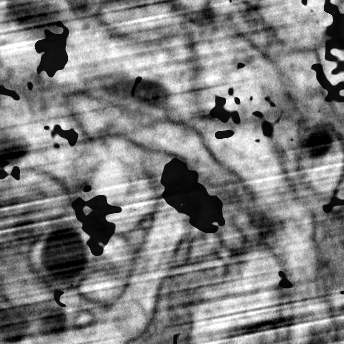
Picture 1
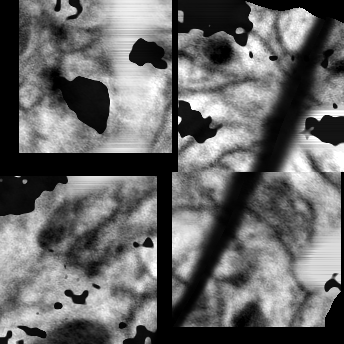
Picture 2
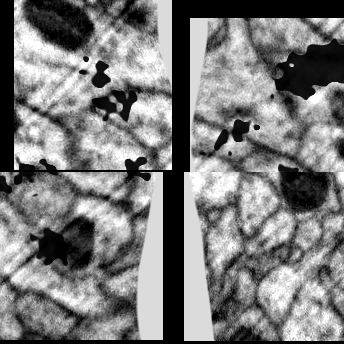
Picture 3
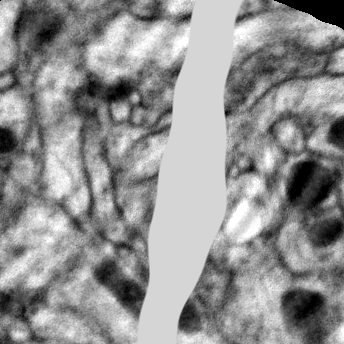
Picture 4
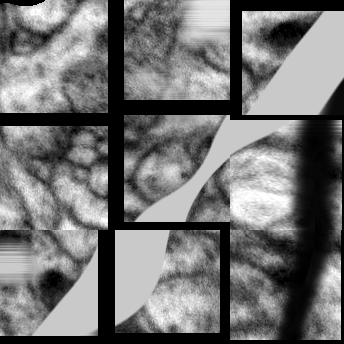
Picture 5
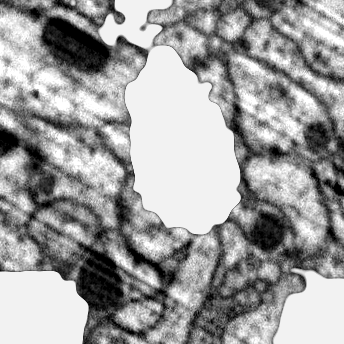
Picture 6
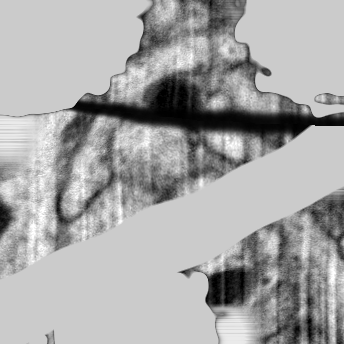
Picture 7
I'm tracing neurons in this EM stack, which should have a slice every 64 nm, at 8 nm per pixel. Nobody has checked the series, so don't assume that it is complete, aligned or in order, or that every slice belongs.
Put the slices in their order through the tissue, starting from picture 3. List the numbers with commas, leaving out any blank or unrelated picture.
3, 7, 6, 1, 4, 2, 5

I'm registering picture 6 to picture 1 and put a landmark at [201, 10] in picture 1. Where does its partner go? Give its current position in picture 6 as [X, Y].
[237, 41]

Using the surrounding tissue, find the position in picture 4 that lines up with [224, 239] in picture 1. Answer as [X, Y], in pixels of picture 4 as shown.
[127, 109]

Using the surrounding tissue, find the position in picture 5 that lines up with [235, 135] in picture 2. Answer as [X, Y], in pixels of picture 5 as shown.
[77, 198]

